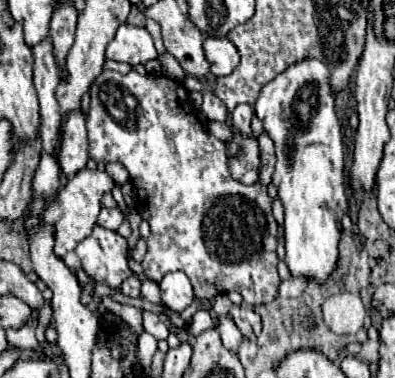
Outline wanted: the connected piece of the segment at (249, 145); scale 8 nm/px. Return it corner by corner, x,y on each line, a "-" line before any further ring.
235,134
229,146
229,170
237,182
255,184
259,180
259,146
255,138

